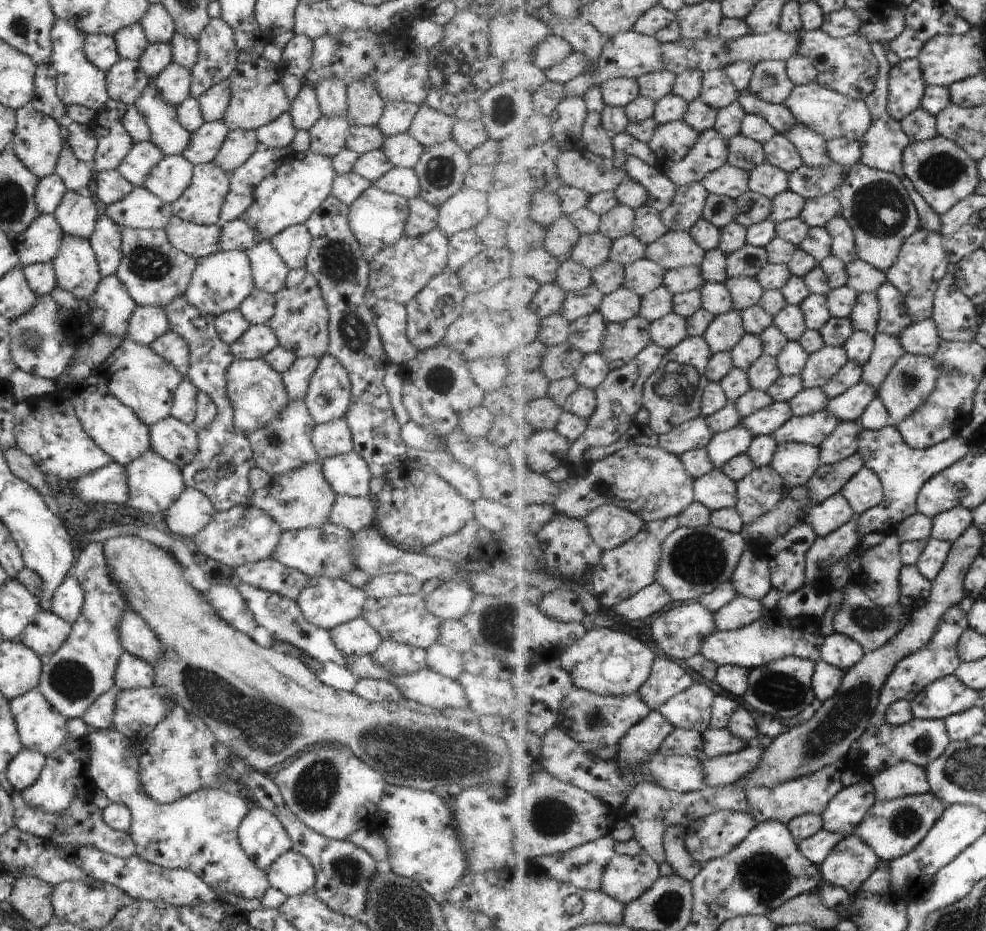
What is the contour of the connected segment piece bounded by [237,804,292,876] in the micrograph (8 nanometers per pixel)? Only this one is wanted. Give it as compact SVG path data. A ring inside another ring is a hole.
M252 804L248 814L242 819L237 830L237 837L244 852L256 863L256 866L267 876L267 868L281 854L292 849L292 841L281 822L260 805Z

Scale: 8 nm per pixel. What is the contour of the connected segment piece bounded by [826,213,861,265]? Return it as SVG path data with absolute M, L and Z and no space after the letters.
M843 213L832 219L826 226L833 235L833 254L841 258L849 265L851 262L861 258L858 252L858 245L855 230L850 226Z

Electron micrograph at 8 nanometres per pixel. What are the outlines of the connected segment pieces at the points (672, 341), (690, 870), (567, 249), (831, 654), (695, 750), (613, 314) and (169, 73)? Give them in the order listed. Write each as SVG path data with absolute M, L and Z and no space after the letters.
M676 312L653 322L651 333L653 340L668 350L681 345L691 336L688 319Z
M672 825L665 836L665 849L667 850L667 862L674 868L675 873L692 881L704 868L694 855L688 850L687 836L689 826Z
M564 214L550 226L544 246L563 263L573 258L574 249L581 238L582 234L574 221Z
M838 632L827 637L823 646L823 660L846 671L864 660L866 655L861 642Z
M677 728L662 744L659 752L667 758L686 755L700 759L705 752L704 733L696 729Z
M624 286L605 296L601 311L609 323L621 323L640 315L642 305L643 297Z
M173 60L155 76L153 82L163 99L175 107L190 97L191 71Z

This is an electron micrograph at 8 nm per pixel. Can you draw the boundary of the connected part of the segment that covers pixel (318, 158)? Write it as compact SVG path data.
M290 153L284 157L272 174L266 175L254 187L251 205L238 219L255 230L257 242L269 241L290 225L302 225L318 209L324 199L331 195L333 180L337 176L331 158L313 153Z

